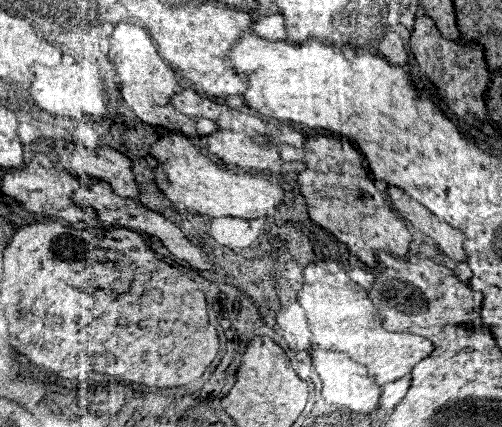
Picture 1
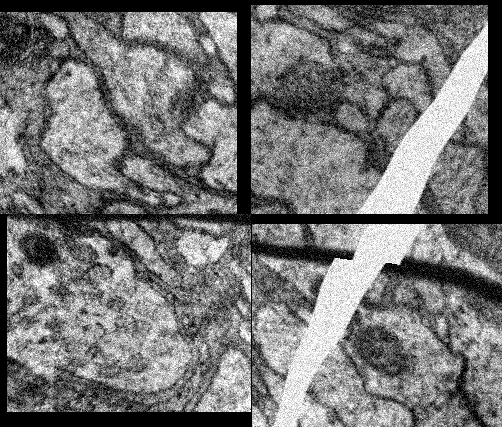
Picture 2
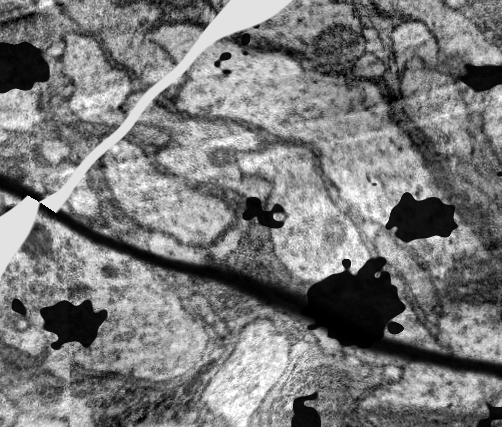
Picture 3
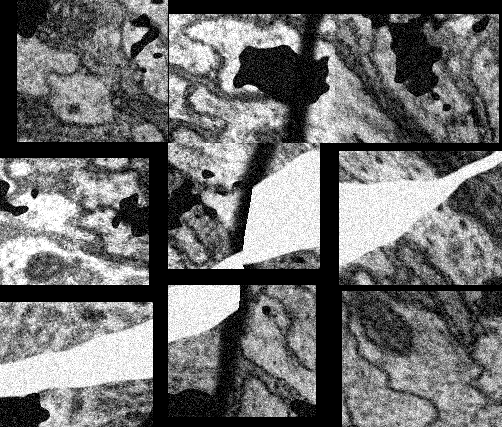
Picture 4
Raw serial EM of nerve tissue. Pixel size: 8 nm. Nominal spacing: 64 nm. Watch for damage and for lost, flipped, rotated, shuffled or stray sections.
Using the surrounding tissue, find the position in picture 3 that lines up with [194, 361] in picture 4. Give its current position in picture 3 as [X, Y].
[147, 313]

